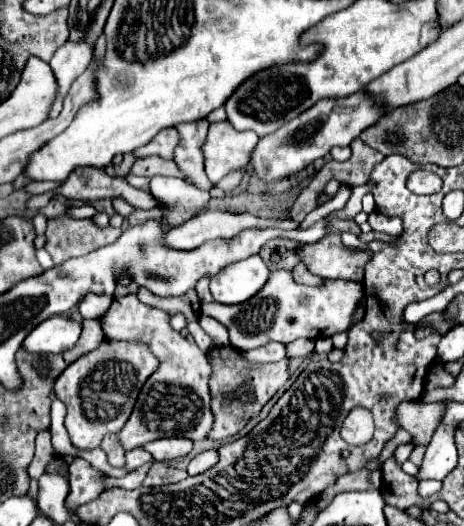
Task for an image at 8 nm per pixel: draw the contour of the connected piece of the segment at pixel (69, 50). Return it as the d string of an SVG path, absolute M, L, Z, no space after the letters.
M86 39L66 41L50 59L50 67L58 79L58 99L52 107L50 117L58 117L62 109L62 101L72 85L72 81L88 67L92 59L92 45Z

